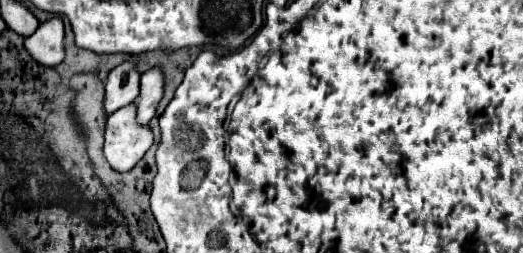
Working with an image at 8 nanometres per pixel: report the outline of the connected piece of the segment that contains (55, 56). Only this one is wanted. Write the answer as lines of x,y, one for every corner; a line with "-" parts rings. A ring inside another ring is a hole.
55,16
39,24
39,28
25,38
25,48
35,58
35,62
43,66
57,66
65,58
63,40
65,40
63,20

